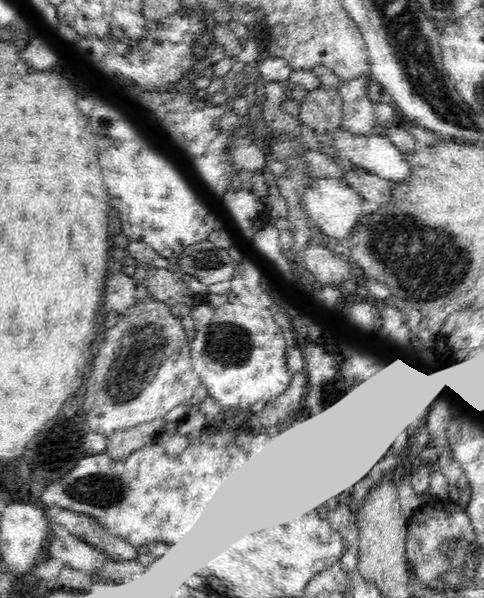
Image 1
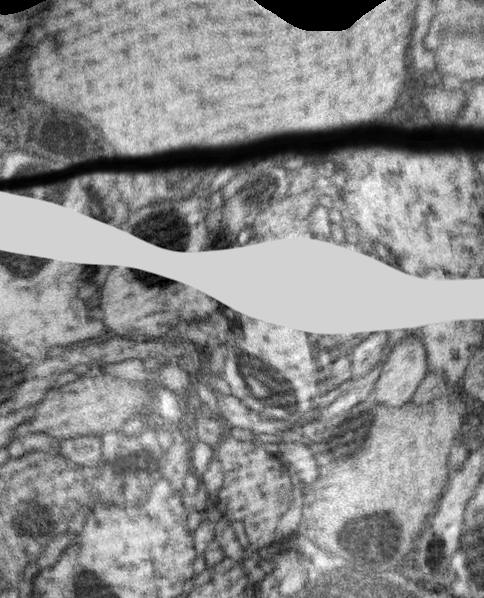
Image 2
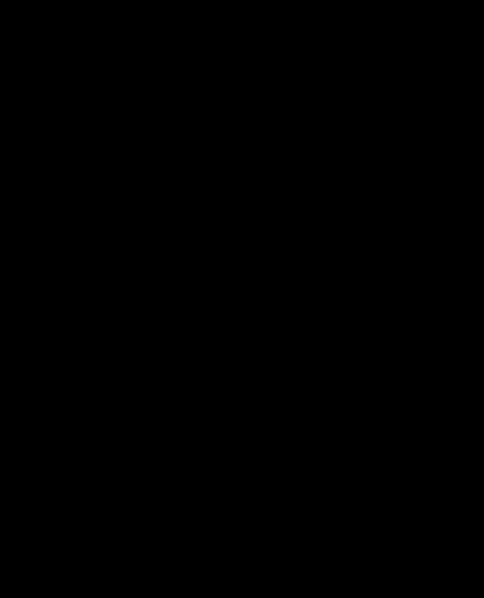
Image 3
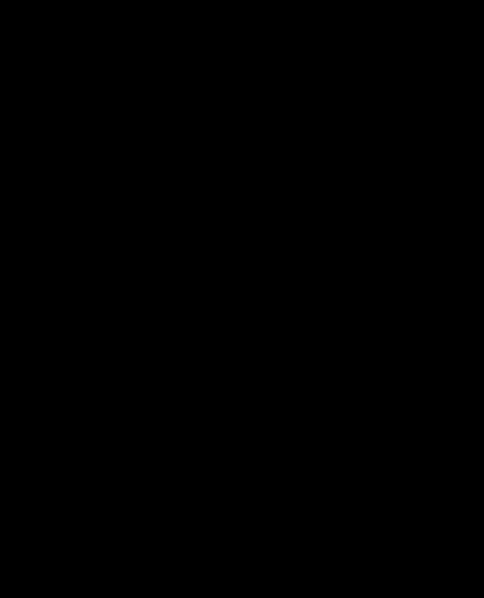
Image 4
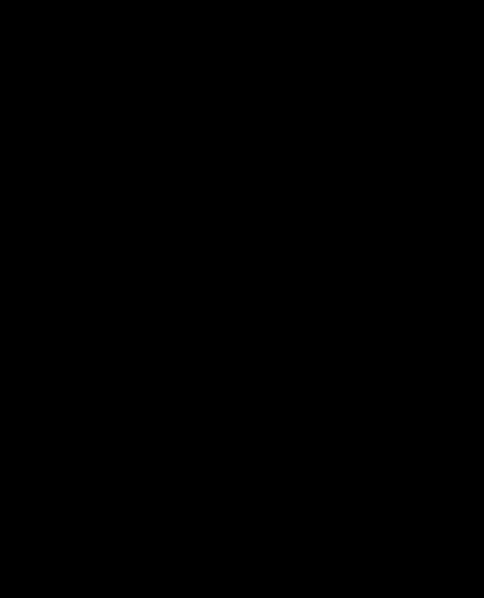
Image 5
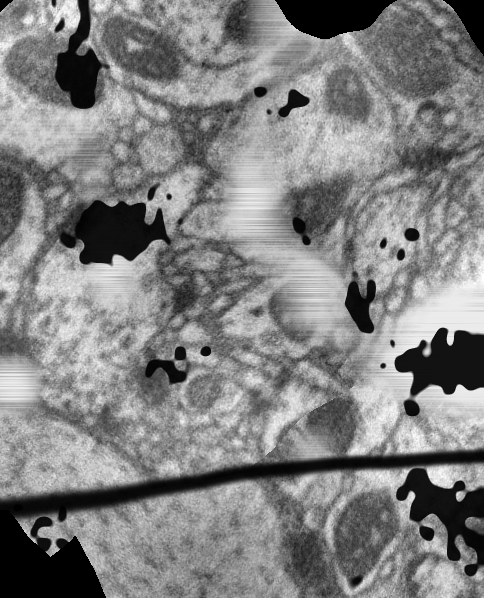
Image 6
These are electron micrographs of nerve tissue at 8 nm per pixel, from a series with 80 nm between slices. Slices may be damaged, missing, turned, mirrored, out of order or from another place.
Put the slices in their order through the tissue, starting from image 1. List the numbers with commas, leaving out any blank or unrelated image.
1, 6, 2

